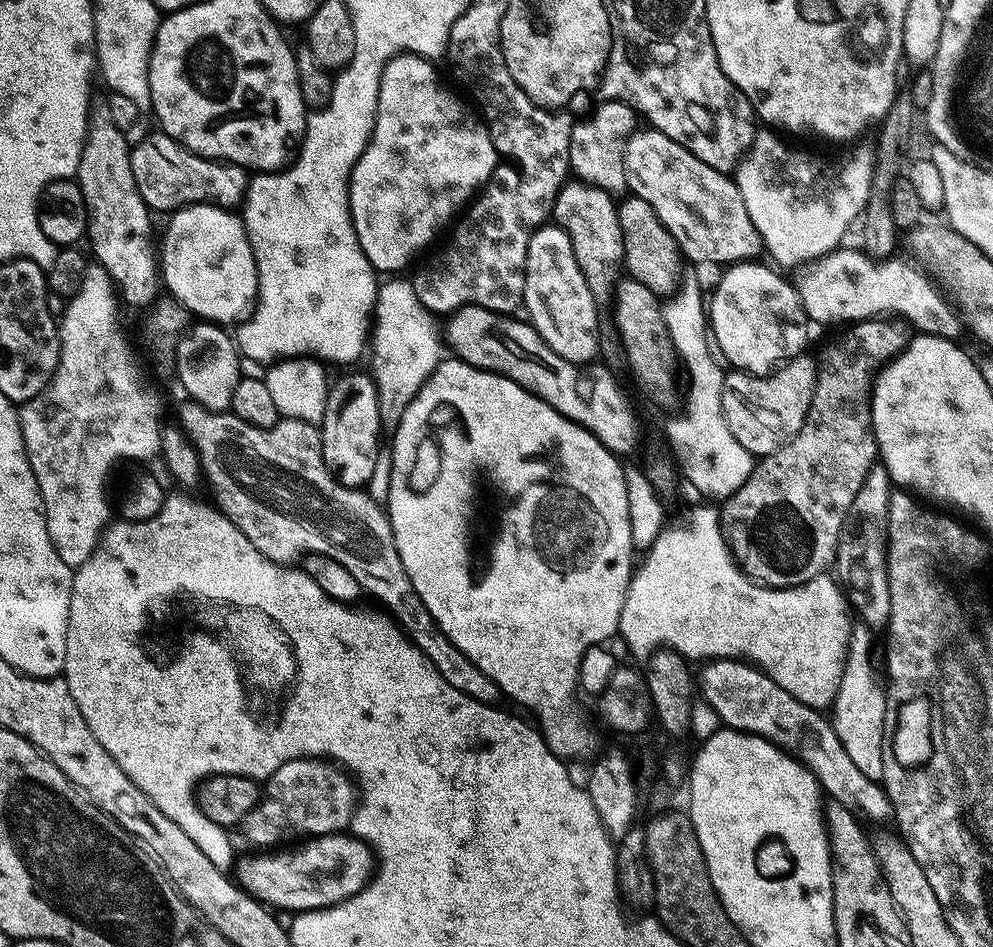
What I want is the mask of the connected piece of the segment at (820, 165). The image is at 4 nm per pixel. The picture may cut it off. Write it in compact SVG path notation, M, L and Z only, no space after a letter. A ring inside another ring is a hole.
M764 130L768 132L757 131L752 137L752 145L748 147L744 157L737 164L734 171L734 179L738 190L742 194L742 202L746 202L746 214L750 218L750 222L754 224L754 230L760 235L760 242L765 253L769 252L774 259L775 263L779 265L781 269L784 268L796 268L799 264L803 266L811 265L813 262L820 259L822 256L828 255L830 252L835 252L837 248L841 247L845 243L844 235L848 232L848 227L852 223L861 219L864 207L868 205L868 198L872 195L872 169L874 167L873 161L868 160L848 160L841 168L835 168L832 164L827 164L824 160L819 160L816 156L811 156L808 152L799 152L796 148L791 148L788 144L783 144L779 140L777 133L772 130Z

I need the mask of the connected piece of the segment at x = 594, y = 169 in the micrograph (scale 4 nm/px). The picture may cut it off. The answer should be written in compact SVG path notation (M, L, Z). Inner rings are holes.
M605 99L585 120L577 119L572 125L568 147L569 169L585 184L592 184L609 194L623 193L624 183L624 142L637 127L638 116L629 103Z

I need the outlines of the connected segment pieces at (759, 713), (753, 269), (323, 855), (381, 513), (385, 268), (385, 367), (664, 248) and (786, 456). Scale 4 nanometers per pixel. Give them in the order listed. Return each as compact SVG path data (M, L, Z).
M714 658L701 668L703 670L700 678L698 674L696 682L699 693L700 690L702 692L701 699L714 710L725 727L737 732L748 732L753 736L762 736L786 750L794 750L797 759L811 769L823 793L829 799L836 800L847 809L857 812L861 817L866 816L874 822L886 820L888 822L893 819L893 806L883 787L877 781L866 778L862 770L858 770L858 766L851 761L850 754L846 754L842 742L838 741L837 732L833 729L831 721L826 716L824 718L824 714L819 709L808 707L805 703L798 701L789 691L778 686L765 672L747 661Z
M741 262L725 267L724 277L722 272L706 308L706 316L710 321L710 336L718 352L720 347L719 355L721 357L724 355L732 363L733 369L750 372L754 376L769 375L781 362L801 355L805 351L804 343L808 340L808 328L810 329L810 321L808 315L804 313L804 303L800 300L797 285L783 280L775 267L767 268L760 263Z
M352 834L314 836L287 850L241 855L236 861L234 876L239 887L269 909L285 908L288 914L332 908L354 894L363 892L374 875L374 853L371 847Z
M187 402L180 408L179 427L188 437L192 447L200 457L200 471L203 479L208 480L212 492L216 495L215 507L252 540L253 546L260 551L267 560L279 566L292 566L301 558L309 554L314 556L328 556L336 563L340 563L357 579L361 589L381 600L390 613L391 619L406 633L409 640L428 659L434 667L454 686L454 690L462 690L462 694L473 696L484 704L495 705L496 699L501 699L500 688L478 666L474 666L446 638L440 627L432 620L432 615L412 591L412 583L402 566L402 558L398 558L398 546L394 542L392 523L388 521L388 513L367 491L359 488L348 488L336 481L332 471L324 461L324 451L320 436L320 428L314 424L307 424L301 420L277 419L273 428L259 428L247 424L228 412L211 412L206 406L195 402Z
M401 54L395 56L382 70L380 75L380 89L378 90L378 106L376 107L376 121L372 127L372 139L364 147L364 153L356 160L356 165L352 167L352 176L348 180L348 212L352 215L352 225L356 231L356 237L360 243L360 249L364 251L369 263L377 273L396 274L399 268L404 268L412 259L416 252L420 252L436 235L440 232L440 227L459 210L463 209L487 185L492 179L492 173L496 171L498 163L498 153L495 142L492 140L492 133L475 115L464 109L464 104L456 96L451 96L446 89L440 85L440 80L436 77L436 68L431 59L411 54Z
M388 278L388 280L379 285L376 293L376 307L374 309L374 323L370 328L370 356L372 352L372 369L370 369L370 375L376 382L376 397L378 398L378 414L380 415L380 423L385 429L395 430L400 425L400 419L402 414L406 414L406 406L410 406L410 402L418 394L418 390L426 383L427 380L435 372L437 366L442 359L442 353L440 353L440 344L442 348L442 336L436 333L436 320L437 317L433 313L429 312L426 306L422 306L422 302L418 302L418 294L414 294L414 286L411 279L405 278L405 280L396 280L400 278Z
M631 194L619 201L616 213L618 226L622 226L622 246L624 247L624 268L633 280L642 282L650 291L657 294L668 294L677 287L678 272L682 253L676 247L671 234L662 226L660 219L642 198Z
M873 318L871 320L858 320L851 326L845 327L844 332L837 340L832 340L824 348L824 353L816 360L816 385L814 386L814 398L810 402L810 408L804 419L804 425L794 434L794 438L788 444L784 444L773 456L763 457L753 467L752 473L742 482L742 486L733 496L727 497L719 509L720 528L724 531L724 539L727 540L733 560L740 566L741 572L766 588L793 588L799 584L810 582L810 578L823 576L835 565L836 547L840 545L840 534L845 531L846 521L850 516L850 509L858 490L862 490L862 482L866 480L866 474L878 460L876 447L876 435L872 429L872 385L876 383L881 368L889 364L898 353L903 352L910 339L910 328L907 323L897 322L892 318Z

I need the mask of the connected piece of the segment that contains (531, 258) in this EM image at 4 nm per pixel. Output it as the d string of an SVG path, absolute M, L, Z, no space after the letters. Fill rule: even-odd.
M548 222L533 232L526 250L526 266L524 267L524 302L523 311L527 319L536 327L538 334L562 358L572 364L584 366L596 352L596 307L598 301L593 296L590 286L586 286L586 278L582 278L582 270L578 270L578 262L574 258L574 250L570 246L570 238L555 223Z

